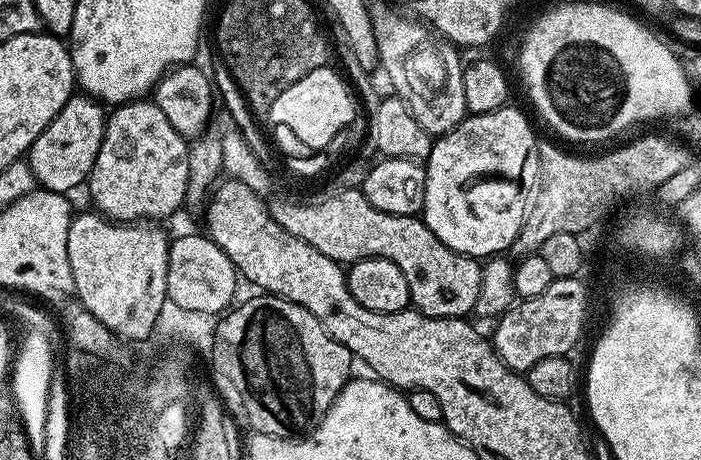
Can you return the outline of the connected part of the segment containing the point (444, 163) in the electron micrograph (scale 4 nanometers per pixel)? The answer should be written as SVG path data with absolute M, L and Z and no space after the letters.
M513 106L490 114L465 115L454 130L433 143L424 164L426 198L422 219L450 250L491 258L512 247L528 213L530 187L524 175L539 177L538 135L528 116Z

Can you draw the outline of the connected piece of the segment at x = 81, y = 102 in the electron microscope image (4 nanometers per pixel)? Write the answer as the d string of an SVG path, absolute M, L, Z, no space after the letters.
M74 94L66 102L66 106L58 110L50 126L46 126L42 134L38 134L26 153L26 161L35 183L49 192L65 194L71 193L71 188L76 188L79 184L81 187L94 166L94 158L98 158L98 146L102 146L105 123L105 109L97 101L87 94Z

